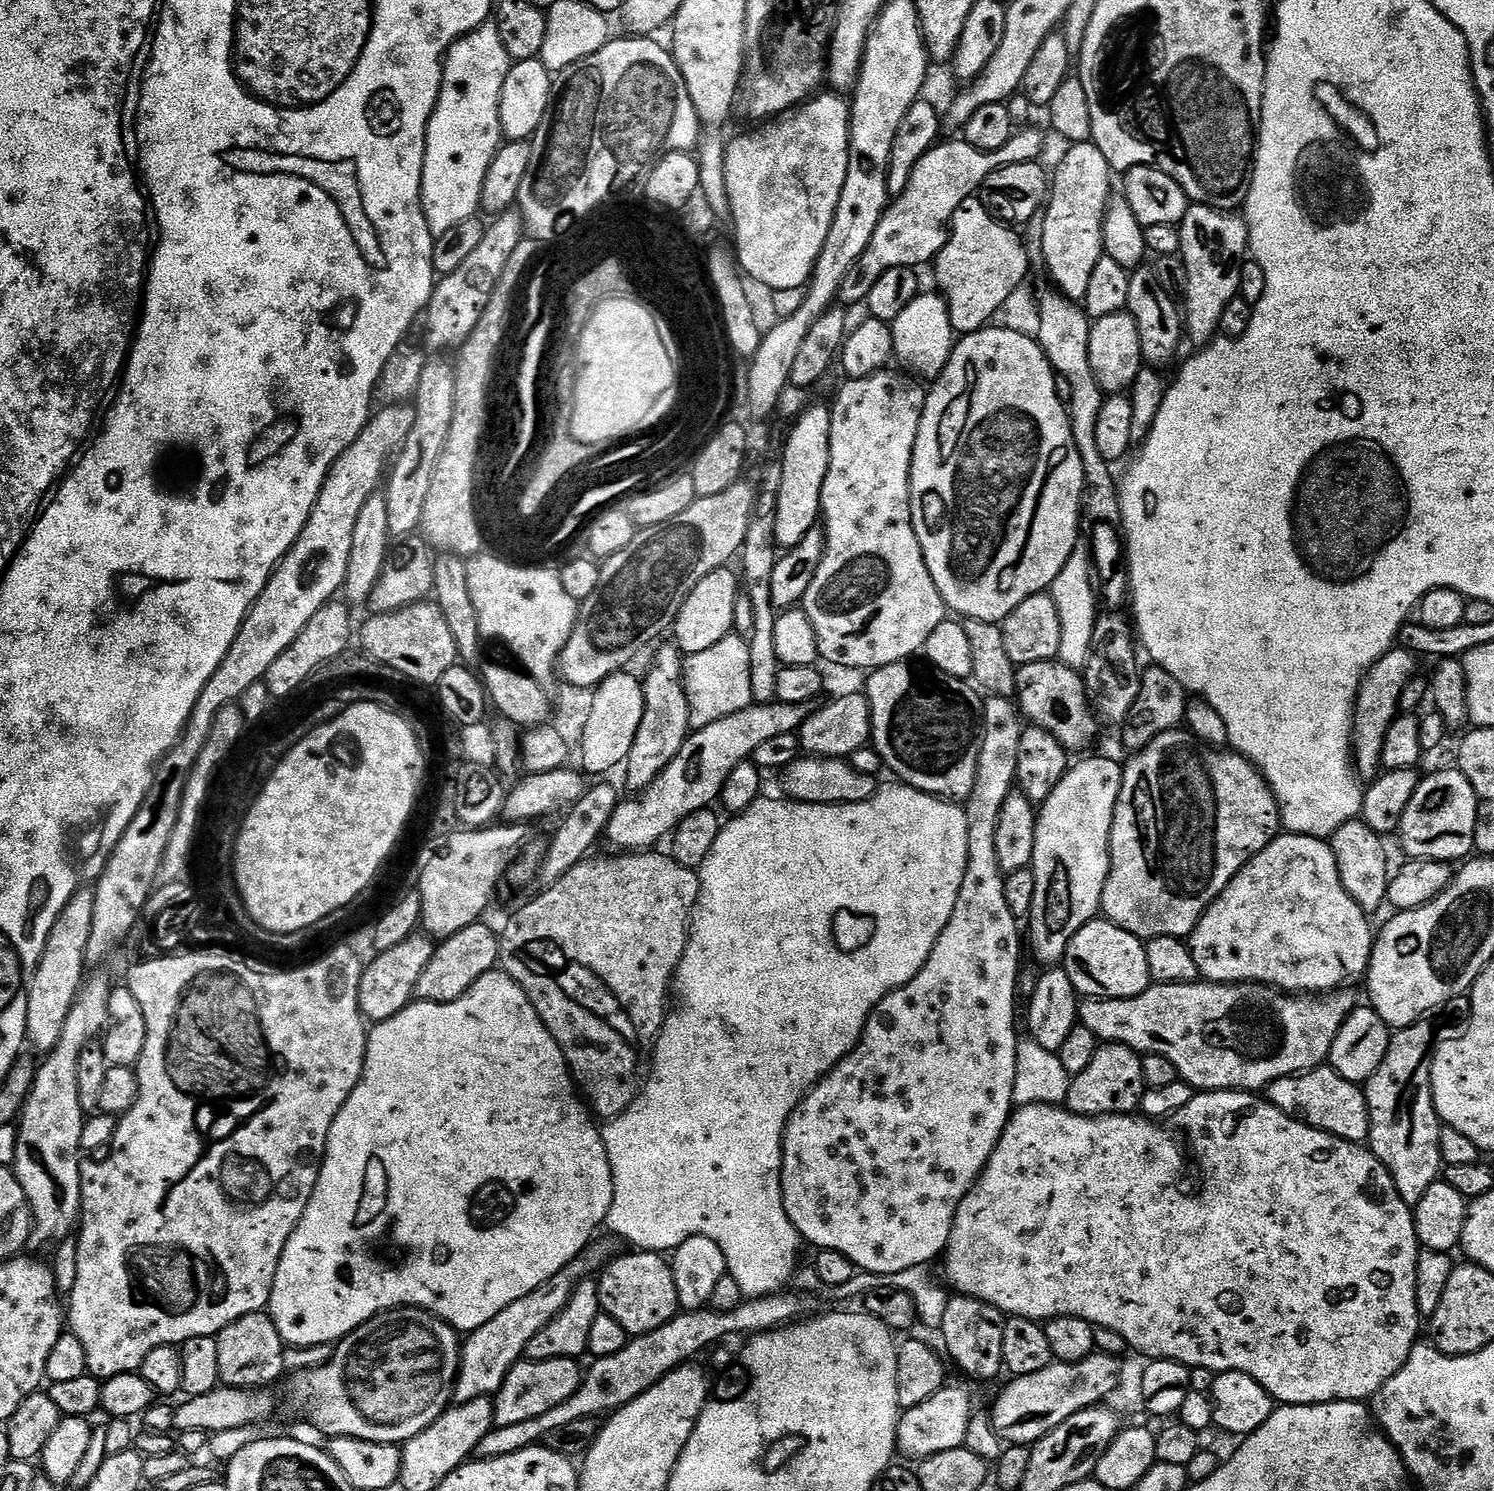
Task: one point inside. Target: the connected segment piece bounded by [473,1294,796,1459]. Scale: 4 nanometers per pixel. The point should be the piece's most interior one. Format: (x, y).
(613, 1381)

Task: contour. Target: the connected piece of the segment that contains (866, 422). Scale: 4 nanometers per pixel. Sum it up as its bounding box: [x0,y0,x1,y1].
[802,370,946,670]

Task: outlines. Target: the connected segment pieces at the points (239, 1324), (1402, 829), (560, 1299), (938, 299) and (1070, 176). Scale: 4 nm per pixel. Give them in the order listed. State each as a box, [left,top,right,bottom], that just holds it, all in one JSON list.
[[216,1312,286,1390],[1398,767,1478,862],[454,1246,610,1404],[890,294,954,381],[1040,144,1114,302]]

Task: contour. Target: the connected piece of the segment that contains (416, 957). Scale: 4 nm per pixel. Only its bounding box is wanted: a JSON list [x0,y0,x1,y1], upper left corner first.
[358,934,433,1021]

